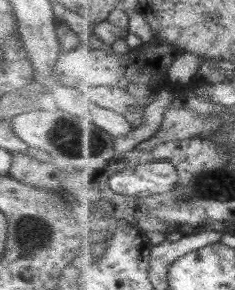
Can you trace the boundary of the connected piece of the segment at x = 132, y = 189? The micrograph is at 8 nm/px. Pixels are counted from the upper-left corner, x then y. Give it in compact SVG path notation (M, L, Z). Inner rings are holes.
M155 161L129 170L121 178L109 180L110 188L121 196L149 198L155 194L171 192L179 184L178 169L171 161Z

